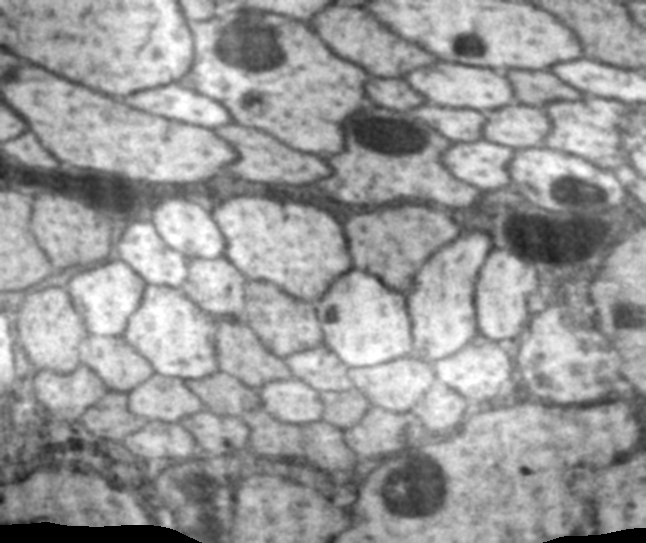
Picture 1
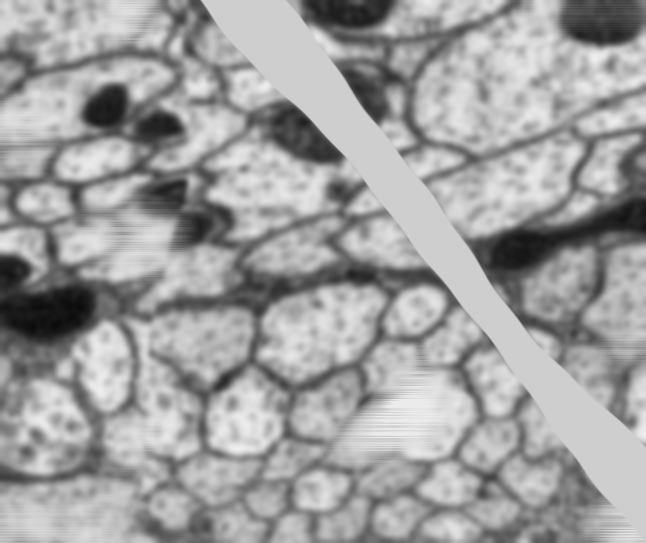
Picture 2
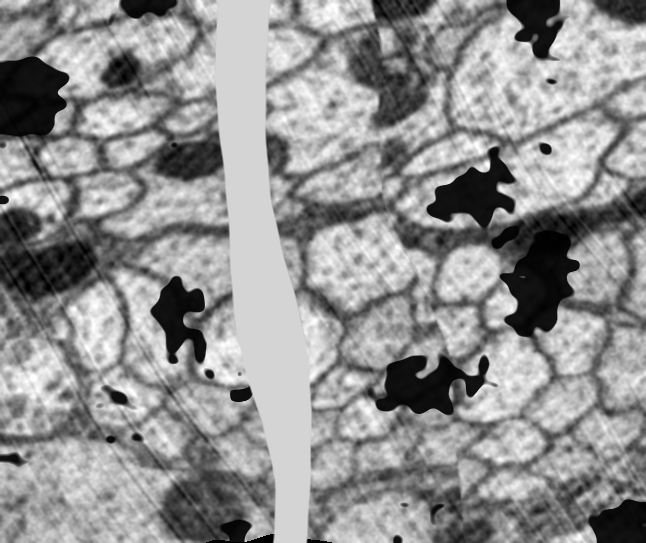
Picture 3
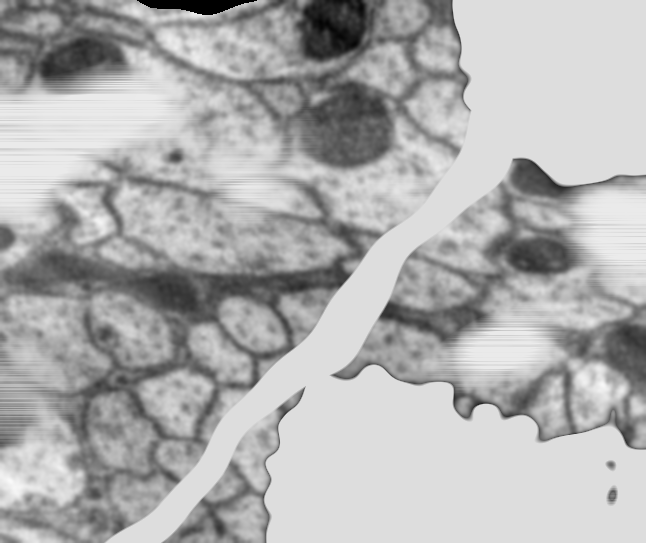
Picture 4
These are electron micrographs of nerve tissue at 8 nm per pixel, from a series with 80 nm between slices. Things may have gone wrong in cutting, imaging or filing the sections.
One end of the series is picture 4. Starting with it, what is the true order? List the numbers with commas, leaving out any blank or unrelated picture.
4, 2, 3, 1

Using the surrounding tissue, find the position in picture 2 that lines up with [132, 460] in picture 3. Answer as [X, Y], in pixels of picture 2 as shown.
[137, 531]

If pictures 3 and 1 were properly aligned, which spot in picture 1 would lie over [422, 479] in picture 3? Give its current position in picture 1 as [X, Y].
[234, 466]

